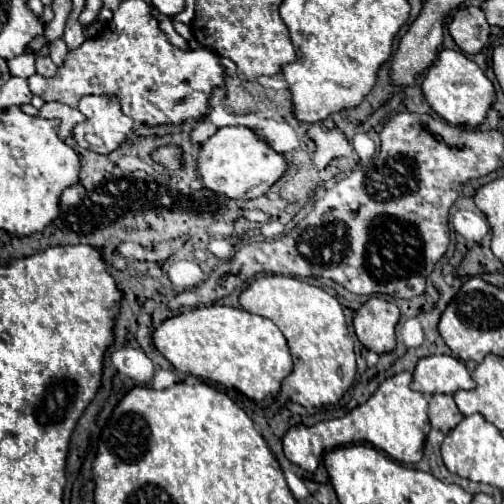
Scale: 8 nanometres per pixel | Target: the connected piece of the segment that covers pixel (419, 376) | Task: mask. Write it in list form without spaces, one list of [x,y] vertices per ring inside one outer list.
[[[432,355],[418,361],[412,373],[412,389],[422,395],[454,393],[458,389],[474,389],[466,365],[450,355]]]

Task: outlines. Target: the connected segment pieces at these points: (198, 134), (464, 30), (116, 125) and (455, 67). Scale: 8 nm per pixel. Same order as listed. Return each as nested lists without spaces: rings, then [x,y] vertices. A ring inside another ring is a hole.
[[[206,117],[206,119],[202,119],[198,125],[196,125],[196,129],[190,133],[190,139],[192,139],[192,143],[194,145],[200,145],[204,139],[208,139],[212,133],[216,131],[216,127],[210,123],[210,119]]]
[[[460,7],[448,21],[448,31],[454,43],[466,53],[476,55],[490,35],[490,25],[480,7]]]
[[[86,95],[80,99],[78,111],[86,115],[86,121],[78,123],[72,135],[82,149],[94,153],[112,153],[136,127],[134,121],[120,111],[116,97]]]
[[[442,49],[434,65],[428,69],[422,81],[422,93],[428,105],[450,125],[462,127],[478,127],[486,119],[486,111],[494,101],[494,85],[484,75],[484,71],[470,61],[464,53]]]

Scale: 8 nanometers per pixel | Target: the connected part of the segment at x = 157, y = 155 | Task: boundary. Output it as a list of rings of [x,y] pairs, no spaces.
[[[162,147],[162,149],[156,149],[152,153],[152,157],[164,165],[166,169],[178,169],[182,163],[180,163],[180,155],[178,155],[178,147]]]

